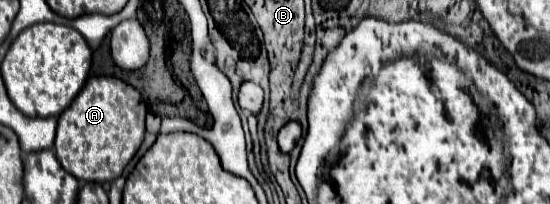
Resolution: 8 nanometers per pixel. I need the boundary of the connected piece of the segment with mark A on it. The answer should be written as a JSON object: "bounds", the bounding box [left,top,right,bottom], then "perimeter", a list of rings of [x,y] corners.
{"bounds":[54,77,148,183],"perimeter":[[[92,77],[58,117],[54,151],[60,165],[80,181],[106,183],[122,175],[144,141],[148,107],[140,93],[116,77]]]}

